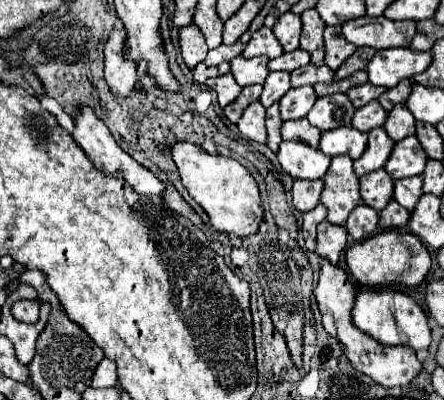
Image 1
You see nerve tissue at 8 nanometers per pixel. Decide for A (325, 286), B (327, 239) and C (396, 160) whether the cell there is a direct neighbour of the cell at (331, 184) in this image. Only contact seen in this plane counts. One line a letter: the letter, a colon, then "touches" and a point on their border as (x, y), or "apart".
A: apart
B: touches (334, 222)
C: apart

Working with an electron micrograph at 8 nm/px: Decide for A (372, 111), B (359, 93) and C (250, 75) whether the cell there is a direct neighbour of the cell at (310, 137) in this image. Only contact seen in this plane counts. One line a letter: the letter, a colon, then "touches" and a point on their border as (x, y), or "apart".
A: apart
B: apart
C: apart

